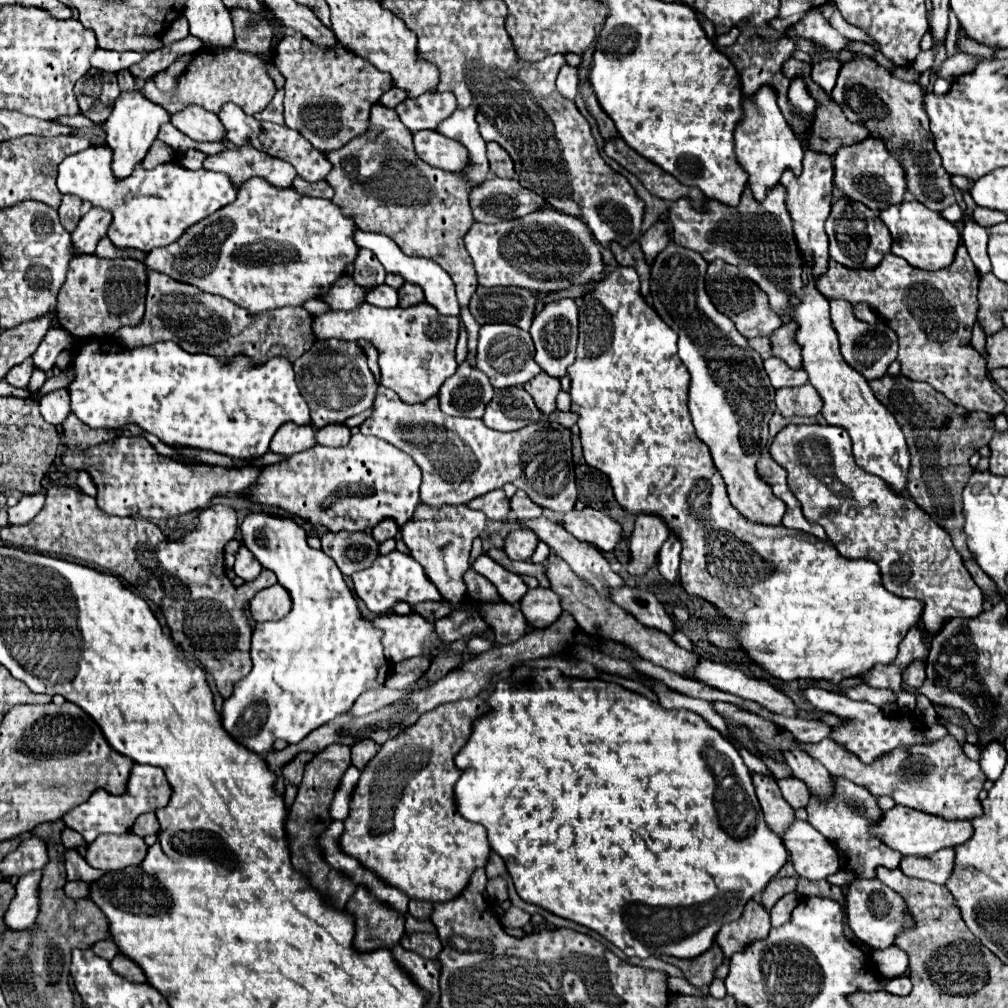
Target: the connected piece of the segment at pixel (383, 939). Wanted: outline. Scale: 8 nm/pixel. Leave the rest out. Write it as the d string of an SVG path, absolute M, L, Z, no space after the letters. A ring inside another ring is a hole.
M362 886L356 888L348 900L346 912L354 916L356 934L352 946L356 952L374 952L378 948L392 950L404 936L404 918L378 902Z

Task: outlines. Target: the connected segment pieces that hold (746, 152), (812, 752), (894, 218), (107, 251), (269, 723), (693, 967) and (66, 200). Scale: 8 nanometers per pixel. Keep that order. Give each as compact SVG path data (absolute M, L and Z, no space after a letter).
M760 86L754 94L742 100L744 118L736 124L734 138L736 138L736 156L740 166L750 174L750 188L756 200L764 200L766 190L774 186L784 168L792 168L792 172L800 172L802 168L802 148L796 140L790 124L786 122L784 114L778 108L778 94L770 86Z
M950 734L930 744L912 744L910 748L900 746L876 758L872 764L864 764L862 760L858 760L858 756L848 752L832 738L824 738L816 744L798 742L798 746L806 750L810 758L818 760L834 778L848 778L854 784L870 790L874 796L890 796L896 804L928 812L944 820L974 820L982 814L978 794L984 786L986 776L980 772L978 762L970 760L962 752L958 740Z
M912 200L888 206L880 212L880 218L892 234L892 254L902 256L908 264L924 270L940 270L952 264L956 248L960 244L960 234L938 212L928 210L924 204Z
M102 238L96 246L96 256L100 258L134 258L138 262L144 262L146 254L140 252L140 250L134 250L134 248L118 248L112 244L110 238Z
M250 512L250 514L246 514L246 518L244 518L244 522L242 522L242 526L240 526L244 546L258 558L258 562L260 562L264 568L272 570L272 572L278 576L278 582L280 582L284 588L288 588L288 592L290 592L290 596L292 596L292 610L290 610L288 616L284 616L284 618L278 620L278 622L258 622L258 624L254 626L254 632L252 632L252 664L254 664L254 668L252 668L252 672L250 672L244 680L240 680L240 682L236 684L234 694L232 694L228 700L224 700L224 706L222 706L222 712L220 712L222 728L224 728L238 744L242 744L244 748L248 748L250 752L254 752L254 754L258 754L258 756L262 756L262 754L266 754L268 750L272 750L274 740L286 740L288 744L300 742L304 736L308 736L312 730L316 730L316 728L320 728L322 724L326 724L328 720L332 720L336 714L346 712L362 692L366 692L366 690L370 690L370 688L384 686L386 676L388 676L388 670L390 670L390 662L386 660L386 656L384 656L384 652L382 652L380 630L372 628L372 624L368 624L368 620L364 620L364 618L360 616L358 606L356 606L356 600L354 600L350 588L346 586L344 576L340 574L340 568L336 568L336 562L330 560L322 550L310 548L310 546L306 544L306 532L302 530L302 536L296 536L296 530L294 530L294 528L300 528L298 522L296 522L294 518L290 518L290 516L272 516L272 514L268 514L268 512Z
M714 942L708 952L696 956L696 958L690 958L690 960L682 960L682 958L664 958L668 960L670 964L678 966L684 970L686 974L686 980L692 984L692 986L708 986L714 978L714 970L724 962L724 952L722 948Z
M64 196L62 204L58 208L60 214L60 222L68 232L74 232L74 228L78 226L80 218L82 218L82 200L76 200L76 196Z

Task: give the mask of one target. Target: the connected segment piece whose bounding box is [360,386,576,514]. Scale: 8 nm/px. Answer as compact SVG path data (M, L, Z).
M380 386L374 414L360 424L360 432L374 434L412 456L422 470L420 502L426 506L468 504L506 482L524 490L538 506L560 514L576 504L572 432L556 422L538 420L516 432L498 432L476 418L444 416L436 396L420 404L404 404L392 390Z

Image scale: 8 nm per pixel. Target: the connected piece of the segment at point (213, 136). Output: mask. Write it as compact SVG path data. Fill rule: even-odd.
M188 106L180 114L172 114L172 124L196 142L226 142L226 128L220 118L200 106Z

